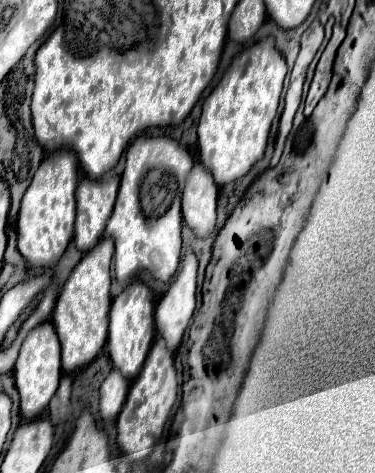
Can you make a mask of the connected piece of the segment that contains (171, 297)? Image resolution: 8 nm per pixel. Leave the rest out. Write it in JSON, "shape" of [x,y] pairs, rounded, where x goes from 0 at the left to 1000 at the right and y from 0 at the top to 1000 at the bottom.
{"shape":[[[496,529],[480,571],[469,575],[469,584],[464,584],[453,609],[443,613],[443,622],[432,626],[427,643],[416,647],[416,698],[427,710],[437,710],[453,744],[464,744],[475,736],[475,727],[491,710],[491,698],[512,672],[517,647],[523,647],[523,571],[528,571],[528,550],[512,529]]]}

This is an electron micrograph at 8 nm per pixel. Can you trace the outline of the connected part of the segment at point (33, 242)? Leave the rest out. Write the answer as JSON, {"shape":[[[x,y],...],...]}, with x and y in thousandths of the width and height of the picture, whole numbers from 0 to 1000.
{"shape":[[[181,313],[149,317],[128,326],[107,355],[96,359],[96,372],[85,376],[59,431],[48,448],[48,533],[64,541],[75,562],[117,567],[171,537],[192,490],[197,490],[197,457],[203,457],[203,427],[197,427],[197,402],[203,402],[203,364],[208,364],[208,338],[203,326]]]}

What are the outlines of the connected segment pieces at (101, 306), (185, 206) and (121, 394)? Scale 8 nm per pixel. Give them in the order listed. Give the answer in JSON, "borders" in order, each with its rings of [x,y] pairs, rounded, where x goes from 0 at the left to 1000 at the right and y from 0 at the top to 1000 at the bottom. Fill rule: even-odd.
{"borders":[[[[277,499],[224,545],[203,558],[187,588],[176,592],[139,681],[165,736],[165,782],[192,791],[224,774],[235,774],[256,748],[272,740],[288,706],[288,660],[293,660],[293,550],[304,537],[304,507]]],[[[523,342],[501,368],[485,402],[485,461],[523,499],[549,499],[576,474],[576,419],[581,393],[565,368]]],[[[299,778],[299,786],[283,795],[283,803],[267,816],[267,879],[277,888],[304,888],[320,875],[320,863],[341,833],[341,803]]]]}

